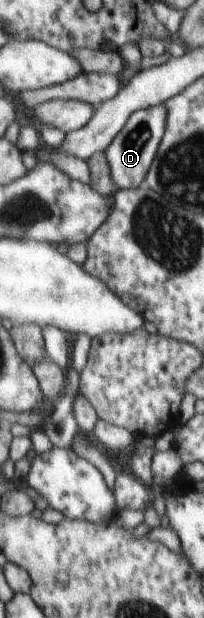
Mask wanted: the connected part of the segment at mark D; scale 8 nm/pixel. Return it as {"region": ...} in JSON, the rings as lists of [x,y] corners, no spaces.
{"region":[[[165,105],[140,109],[131,115],[125,127],[104,152],[109,177],[118,190],[135,189],[145,184],[145,177],[157,157],[165,131]]]}

